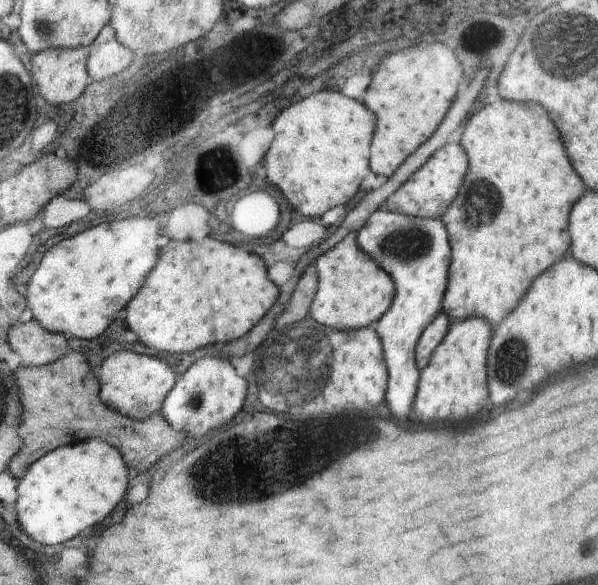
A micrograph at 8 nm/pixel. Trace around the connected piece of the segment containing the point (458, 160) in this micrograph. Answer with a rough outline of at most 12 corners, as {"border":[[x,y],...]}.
{"border":[[447,143],[384,209],[440,218],[460,190],[468,156]]}

